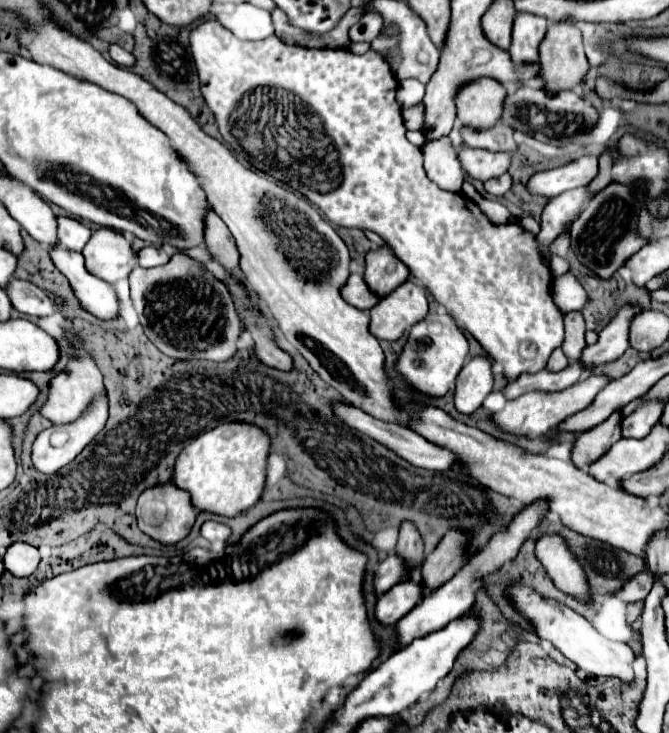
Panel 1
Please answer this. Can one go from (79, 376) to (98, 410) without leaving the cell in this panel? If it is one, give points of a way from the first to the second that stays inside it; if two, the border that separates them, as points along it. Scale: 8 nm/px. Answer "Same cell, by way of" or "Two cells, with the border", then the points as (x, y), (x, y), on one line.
Two cells, with the border (53, 424), (64, 425), (76, 421), (98, 394), (106, 392)

